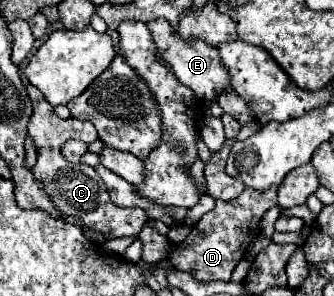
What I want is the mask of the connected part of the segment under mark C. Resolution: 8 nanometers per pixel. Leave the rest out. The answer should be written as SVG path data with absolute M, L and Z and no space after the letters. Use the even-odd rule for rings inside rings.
M27 85L27 93L29 93L31 103L33 103L33 115L29 119L29 135L35 139L35 145L37 145L37 151L39 151L39 159L37 159L37 165L33 167L33 175L35 175L37 181L43 183L45 193L49 197L53 197L51 201L55 203L55 207L59 211L63 211L65 215L75 215L75 217L83 219L87 227L107 235L109 239L137 237L143 223L147 221L145 211L139 209L139 207L121 209L121 207L113 205L111 199L109 199L107 187L101 181L101 177L95 173L95 169L91 169L89 165L83 165L83 163L69 163L59 151L61 143L65 143L69 139L97 141L95 127L89 121L79 121L79 119L73 119L73 117L59 119L53 113L53 107L45 101L43 93L37 91L33 85Z

